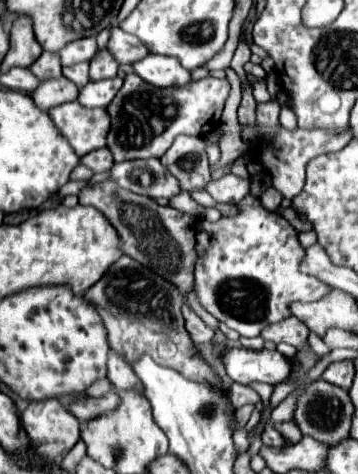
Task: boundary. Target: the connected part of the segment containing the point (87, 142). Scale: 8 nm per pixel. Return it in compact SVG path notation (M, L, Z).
M67 102L51 108L49 118L53 118L53 124L79 158L105 146L109 132L107 110L89 110L79 106L79 102Z

